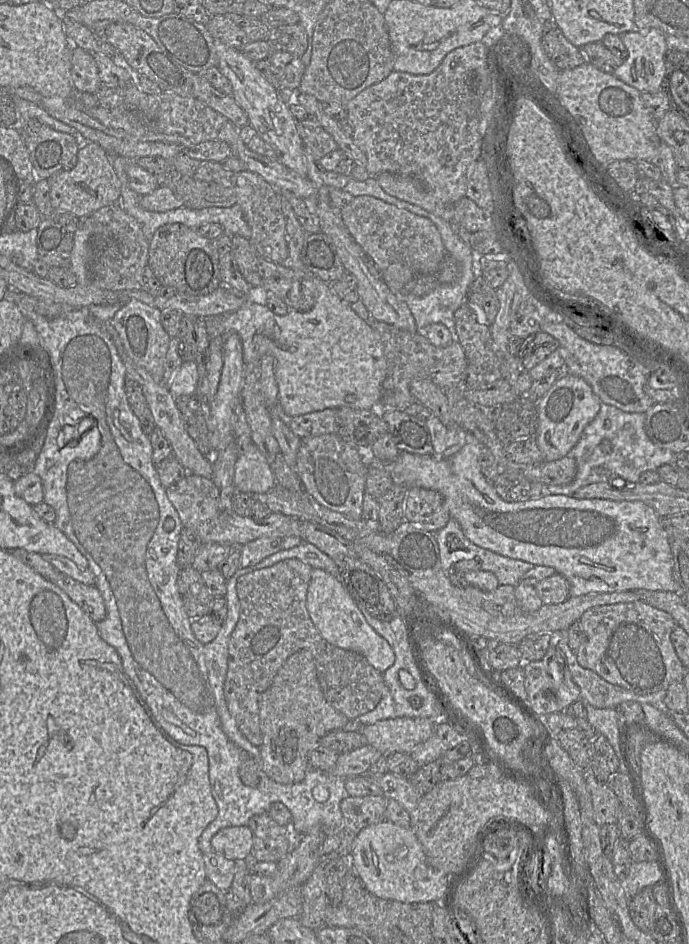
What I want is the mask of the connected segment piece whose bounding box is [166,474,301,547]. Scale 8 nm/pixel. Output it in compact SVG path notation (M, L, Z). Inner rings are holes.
M187 474L180 481L166 488L166 493L179 515L182 526L193 530L203 544L219 543L241 547L262 537L301 537L299 520L281 513L272 512L263 519L239 516L235 512L225 513L220 508L219 490L211 478Z

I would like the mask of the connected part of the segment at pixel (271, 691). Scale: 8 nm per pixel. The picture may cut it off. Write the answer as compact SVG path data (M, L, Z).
M300 649L286 659L269 688L261 694L259 710L263 738L259 746L261 768L269 778L281 784L301 782L310 769L309 754L319 745L320 739L331 731L341 730L349 720L326 700L318 680L314 657L308 649Z

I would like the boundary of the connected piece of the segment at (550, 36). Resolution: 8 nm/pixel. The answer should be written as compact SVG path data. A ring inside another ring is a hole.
M554 25L547 26L542 37L542 46L560 71L573 69L586 63L581 48L569 42L562 31Z

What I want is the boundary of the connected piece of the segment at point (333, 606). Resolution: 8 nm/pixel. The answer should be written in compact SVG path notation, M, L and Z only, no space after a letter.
M323 569L312 570L307 610L322 637L333 646L364 656L381 673L394 664L395 654L391 645L368 624L343 582Z

